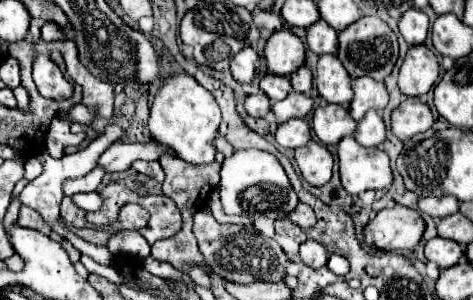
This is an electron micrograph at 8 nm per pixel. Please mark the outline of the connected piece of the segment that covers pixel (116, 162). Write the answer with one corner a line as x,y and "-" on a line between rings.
113,142
99,158
99,166
105,172
123,172
131,166
133,160
159,160
163,148
155,148
155,144
125,144

